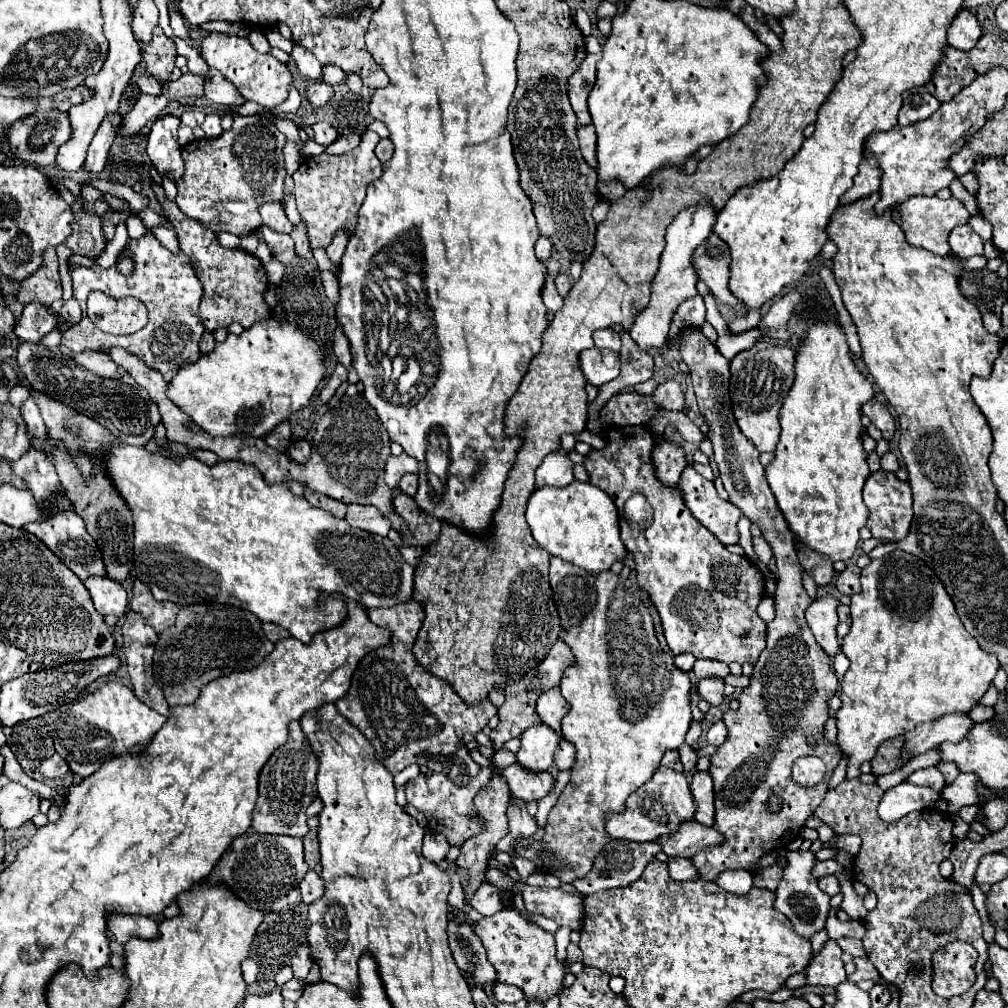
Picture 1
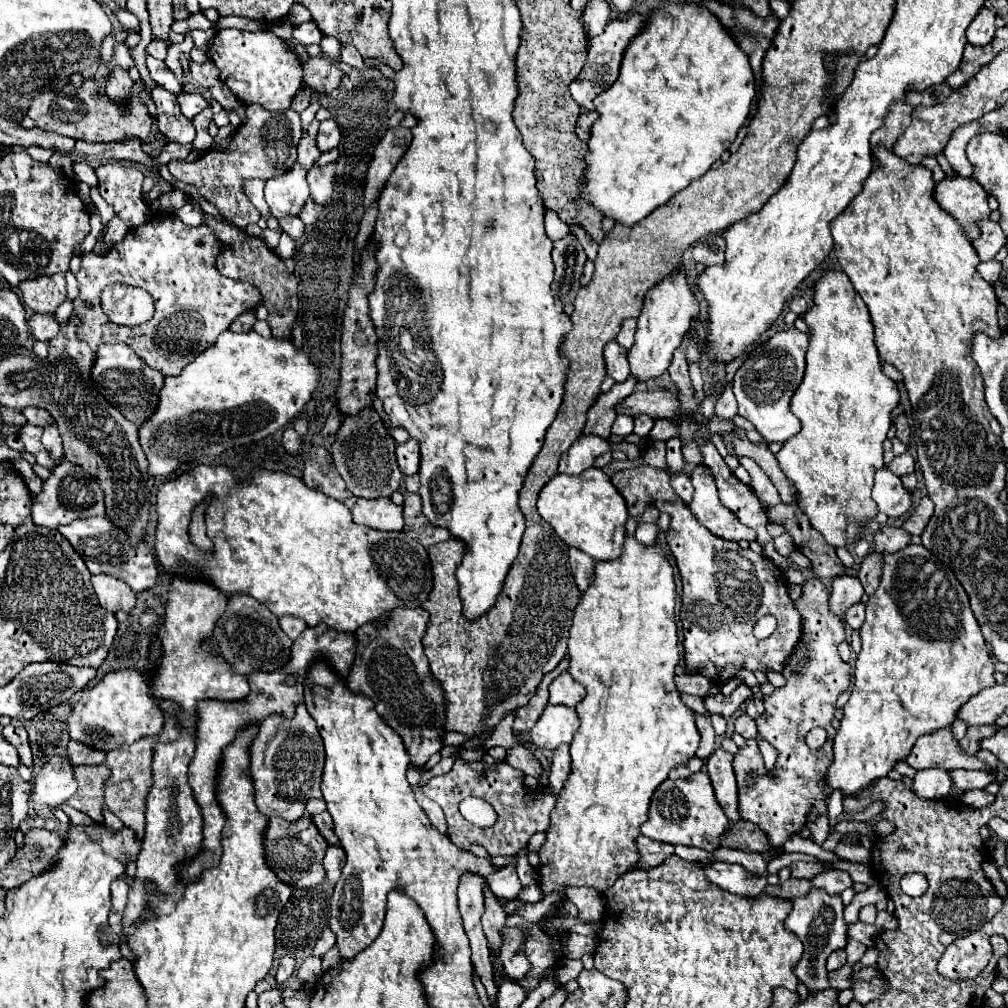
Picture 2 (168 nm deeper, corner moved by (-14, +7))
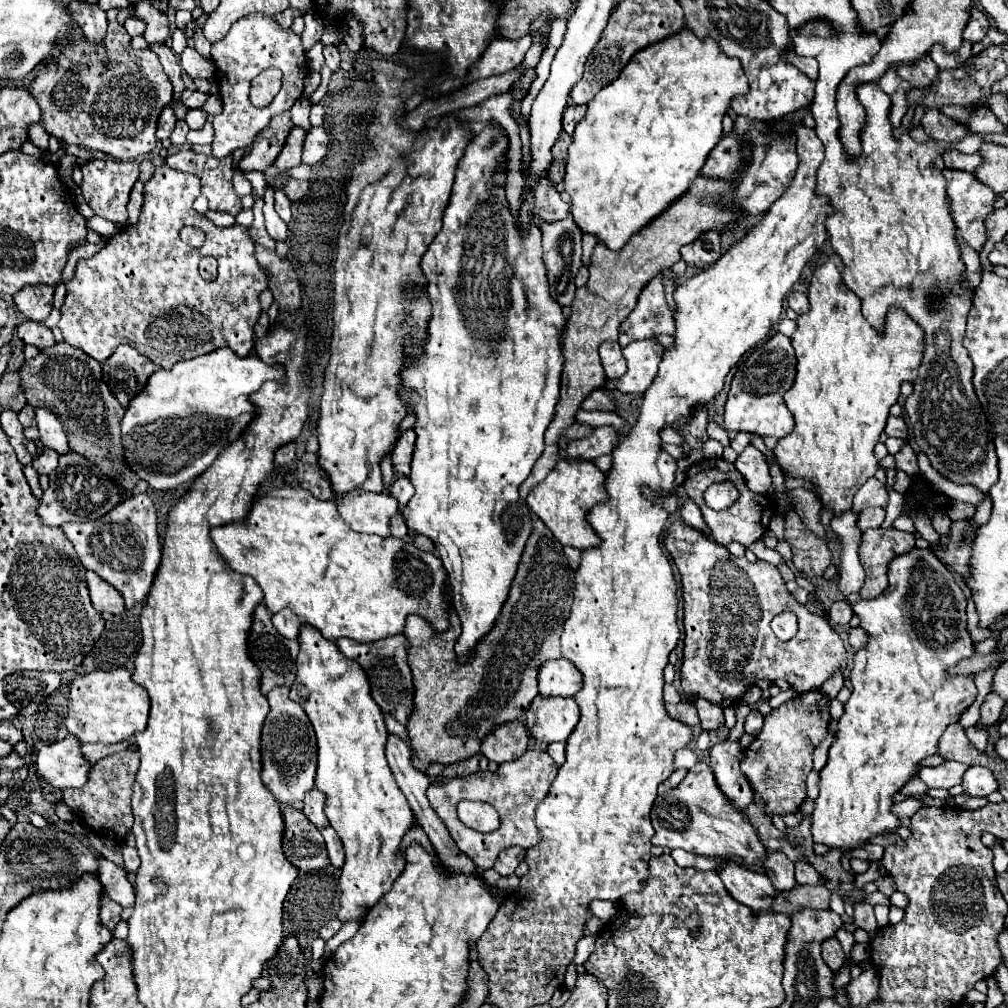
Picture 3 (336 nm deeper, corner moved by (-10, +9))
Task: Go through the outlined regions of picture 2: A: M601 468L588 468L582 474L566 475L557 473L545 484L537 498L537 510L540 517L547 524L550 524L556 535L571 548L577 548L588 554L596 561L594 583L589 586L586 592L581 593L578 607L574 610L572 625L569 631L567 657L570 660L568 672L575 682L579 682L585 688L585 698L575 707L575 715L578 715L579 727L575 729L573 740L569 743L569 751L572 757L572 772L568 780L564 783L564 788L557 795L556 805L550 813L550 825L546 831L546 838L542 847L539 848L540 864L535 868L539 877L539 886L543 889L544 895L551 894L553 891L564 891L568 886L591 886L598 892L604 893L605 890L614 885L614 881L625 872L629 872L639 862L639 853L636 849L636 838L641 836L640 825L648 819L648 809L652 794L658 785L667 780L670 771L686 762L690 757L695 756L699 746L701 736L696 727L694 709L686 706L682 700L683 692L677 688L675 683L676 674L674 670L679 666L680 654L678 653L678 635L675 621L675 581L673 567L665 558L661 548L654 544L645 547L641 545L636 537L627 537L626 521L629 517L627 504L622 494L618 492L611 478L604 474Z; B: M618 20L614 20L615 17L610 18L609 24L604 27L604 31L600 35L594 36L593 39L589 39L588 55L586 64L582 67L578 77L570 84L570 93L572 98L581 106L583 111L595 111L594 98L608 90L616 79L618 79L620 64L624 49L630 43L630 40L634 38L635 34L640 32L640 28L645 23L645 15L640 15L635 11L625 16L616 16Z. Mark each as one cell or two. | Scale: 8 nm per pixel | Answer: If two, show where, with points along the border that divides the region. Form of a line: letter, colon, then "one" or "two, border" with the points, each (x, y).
A: two, border (627, 537), (624, 540), (621, 555), (596, 563)
B: one

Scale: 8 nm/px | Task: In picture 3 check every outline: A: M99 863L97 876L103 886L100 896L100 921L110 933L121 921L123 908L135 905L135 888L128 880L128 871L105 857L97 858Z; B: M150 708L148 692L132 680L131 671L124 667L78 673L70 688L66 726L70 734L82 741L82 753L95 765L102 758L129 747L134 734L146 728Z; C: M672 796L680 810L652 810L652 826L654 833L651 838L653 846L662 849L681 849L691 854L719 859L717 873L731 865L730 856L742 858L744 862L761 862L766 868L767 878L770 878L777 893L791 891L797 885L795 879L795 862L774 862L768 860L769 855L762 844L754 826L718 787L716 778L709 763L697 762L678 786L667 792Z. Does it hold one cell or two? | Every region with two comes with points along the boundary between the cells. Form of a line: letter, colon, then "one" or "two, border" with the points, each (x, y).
A: two, border (102, 889), (113, 901), (123, 907)
B: two, border (131, 740), (129, 738), (123, 739), (110, 744), (100, 742), (82, 743)
C: one

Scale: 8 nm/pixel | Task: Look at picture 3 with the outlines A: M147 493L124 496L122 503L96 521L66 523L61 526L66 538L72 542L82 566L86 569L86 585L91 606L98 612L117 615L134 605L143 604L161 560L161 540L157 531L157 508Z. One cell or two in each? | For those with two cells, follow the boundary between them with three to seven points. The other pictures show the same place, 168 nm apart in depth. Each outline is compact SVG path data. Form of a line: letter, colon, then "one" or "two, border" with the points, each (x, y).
A: two, border (87, 571), (94, 571), (107, 581), (121, 595), (122, 605), (125, 609)

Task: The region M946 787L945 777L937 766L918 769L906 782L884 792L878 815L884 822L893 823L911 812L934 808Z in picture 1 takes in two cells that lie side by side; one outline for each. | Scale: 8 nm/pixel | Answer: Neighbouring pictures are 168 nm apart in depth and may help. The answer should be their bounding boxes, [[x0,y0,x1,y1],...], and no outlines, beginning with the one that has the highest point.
[[906,766,947,792],[877,782,940,823]]

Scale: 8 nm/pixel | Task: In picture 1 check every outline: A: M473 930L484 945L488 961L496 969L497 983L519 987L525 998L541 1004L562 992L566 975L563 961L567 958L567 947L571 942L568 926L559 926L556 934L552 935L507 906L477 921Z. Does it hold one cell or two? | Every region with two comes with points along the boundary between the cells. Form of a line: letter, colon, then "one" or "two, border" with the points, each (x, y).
A: two, border (554, 935), (555, 954), (562, 962)

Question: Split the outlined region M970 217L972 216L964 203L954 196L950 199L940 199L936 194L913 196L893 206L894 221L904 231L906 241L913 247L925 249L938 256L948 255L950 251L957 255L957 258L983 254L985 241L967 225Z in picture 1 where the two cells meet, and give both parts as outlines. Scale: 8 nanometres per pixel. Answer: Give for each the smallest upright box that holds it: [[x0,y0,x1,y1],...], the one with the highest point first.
[[893,194,971,256],[949,225,984,258]]

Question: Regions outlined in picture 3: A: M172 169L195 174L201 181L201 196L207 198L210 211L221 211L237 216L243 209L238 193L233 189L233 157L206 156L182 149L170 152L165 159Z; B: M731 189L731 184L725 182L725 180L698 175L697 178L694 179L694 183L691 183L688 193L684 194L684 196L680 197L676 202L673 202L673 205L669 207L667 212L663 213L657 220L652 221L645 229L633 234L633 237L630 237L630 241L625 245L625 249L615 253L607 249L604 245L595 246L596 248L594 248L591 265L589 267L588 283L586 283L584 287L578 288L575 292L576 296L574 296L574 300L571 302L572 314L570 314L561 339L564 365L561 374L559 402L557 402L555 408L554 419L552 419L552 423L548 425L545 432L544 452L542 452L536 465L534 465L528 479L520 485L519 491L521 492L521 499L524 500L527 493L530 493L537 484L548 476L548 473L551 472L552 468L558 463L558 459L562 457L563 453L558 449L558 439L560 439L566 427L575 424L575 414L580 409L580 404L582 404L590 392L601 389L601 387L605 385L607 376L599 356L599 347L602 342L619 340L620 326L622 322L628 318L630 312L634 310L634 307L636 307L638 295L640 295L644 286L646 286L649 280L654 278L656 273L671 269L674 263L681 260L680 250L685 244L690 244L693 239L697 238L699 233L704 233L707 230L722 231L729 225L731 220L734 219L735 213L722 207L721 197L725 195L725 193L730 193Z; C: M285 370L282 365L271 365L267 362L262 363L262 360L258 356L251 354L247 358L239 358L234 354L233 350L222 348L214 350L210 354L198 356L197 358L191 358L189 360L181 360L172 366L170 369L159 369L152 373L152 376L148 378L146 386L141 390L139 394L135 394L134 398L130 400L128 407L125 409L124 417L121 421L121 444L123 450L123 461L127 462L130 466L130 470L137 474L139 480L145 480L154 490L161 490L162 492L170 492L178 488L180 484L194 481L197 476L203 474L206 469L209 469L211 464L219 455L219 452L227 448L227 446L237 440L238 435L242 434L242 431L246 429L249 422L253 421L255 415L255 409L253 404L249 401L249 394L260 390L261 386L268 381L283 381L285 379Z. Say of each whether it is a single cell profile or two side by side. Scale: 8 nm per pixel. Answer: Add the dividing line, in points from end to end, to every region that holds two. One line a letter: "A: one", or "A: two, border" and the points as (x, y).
A: one
B: one
C: one

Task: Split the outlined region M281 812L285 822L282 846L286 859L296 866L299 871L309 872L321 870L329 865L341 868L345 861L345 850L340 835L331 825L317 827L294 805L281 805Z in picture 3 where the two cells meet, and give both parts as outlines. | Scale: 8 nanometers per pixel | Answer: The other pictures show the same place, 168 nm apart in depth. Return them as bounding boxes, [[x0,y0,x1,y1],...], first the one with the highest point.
[[281,805,331,871],[319,825,345,868]]

